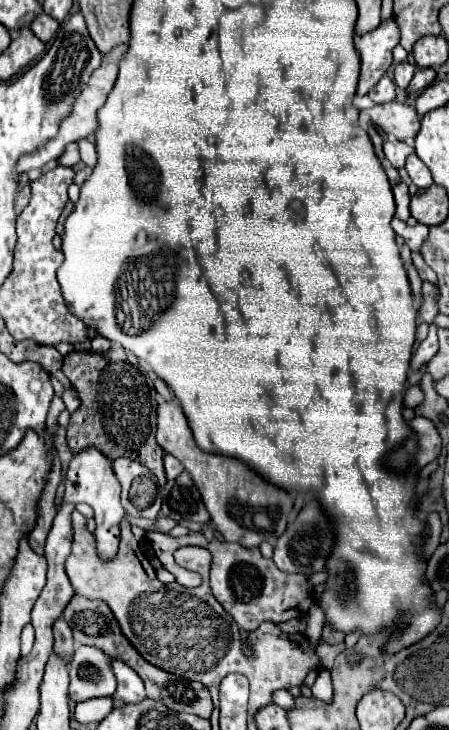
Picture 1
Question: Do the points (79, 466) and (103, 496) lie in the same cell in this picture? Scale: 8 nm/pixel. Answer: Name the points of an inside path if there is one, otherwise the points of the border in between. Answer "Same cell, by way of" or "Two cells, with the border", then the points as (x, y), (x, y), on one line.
Same cell, by way of (100, 483)

